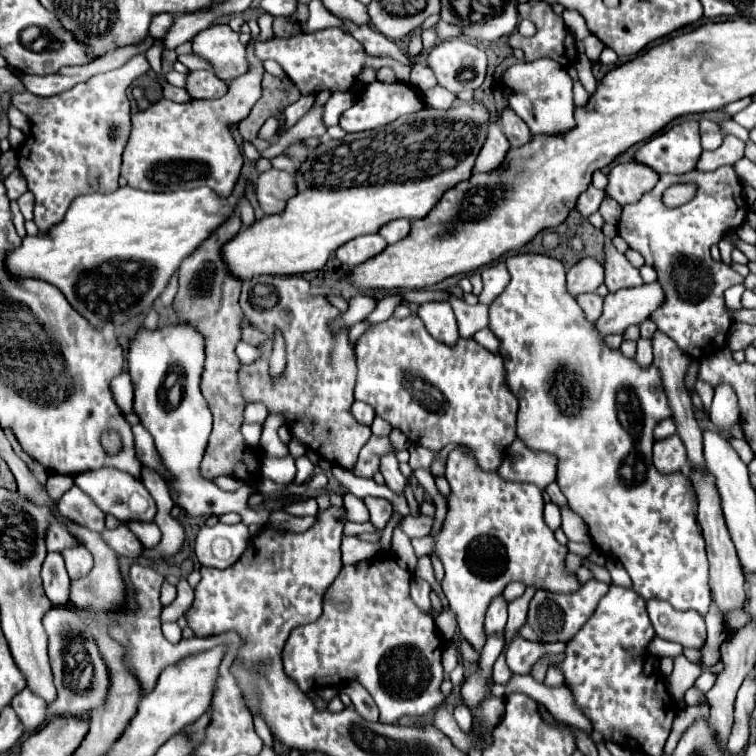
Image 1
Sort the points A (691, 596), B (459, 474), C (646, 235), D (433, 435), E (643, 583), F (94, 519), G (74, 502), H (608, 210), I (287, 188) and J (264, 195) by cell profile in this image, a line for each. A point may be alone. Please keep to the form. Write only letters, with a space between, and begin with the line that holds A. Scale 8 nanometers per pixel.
A E
B
C
D
F G
H
I J

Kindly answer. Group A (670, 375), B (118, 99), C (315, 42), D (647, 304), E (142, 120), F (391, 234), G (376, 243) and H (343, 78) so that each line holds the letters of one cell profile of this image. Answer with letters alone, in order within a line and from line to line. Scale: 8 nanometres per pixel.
A
B
C H
D
E
F
G

